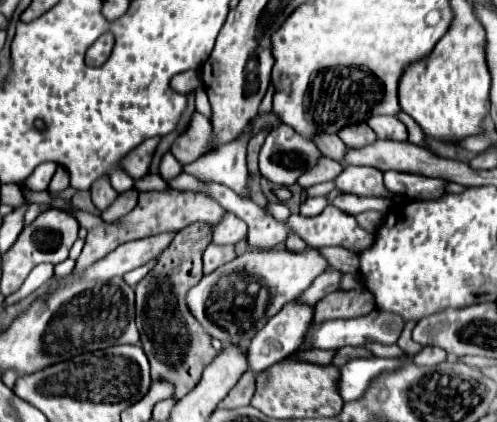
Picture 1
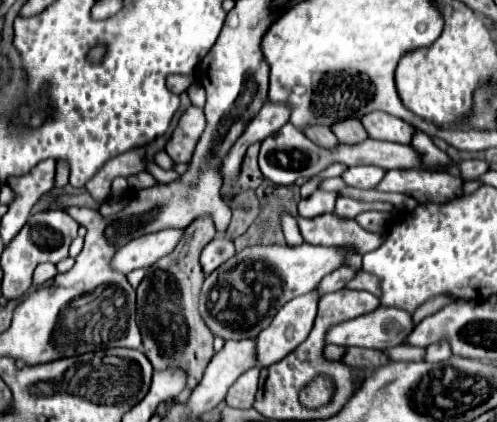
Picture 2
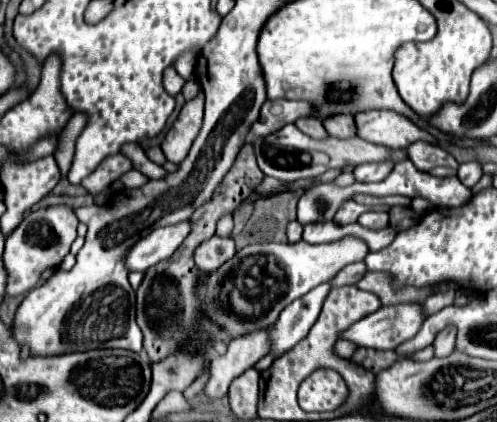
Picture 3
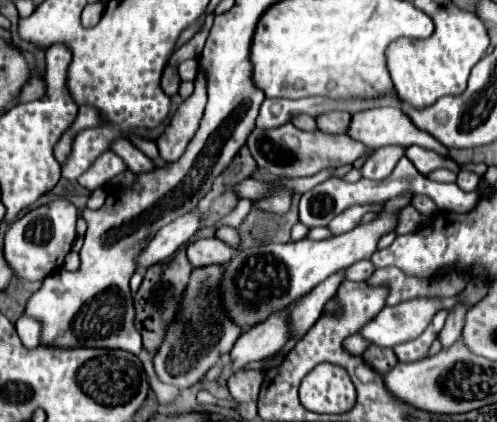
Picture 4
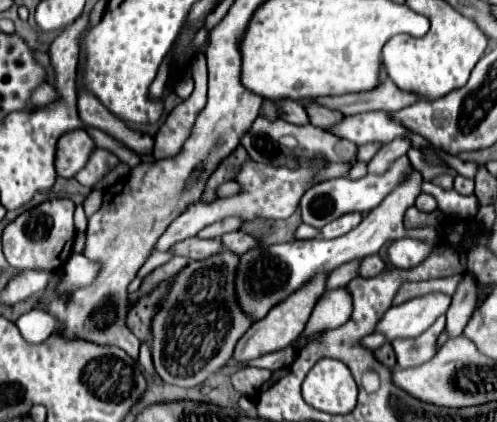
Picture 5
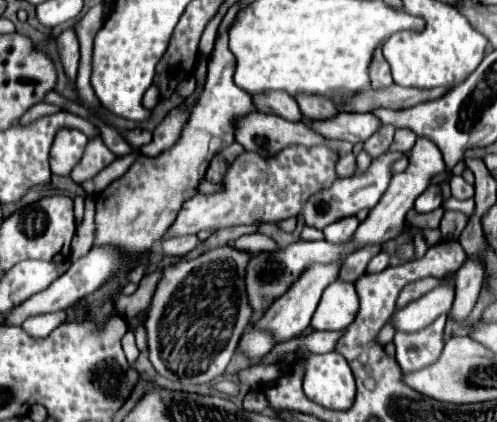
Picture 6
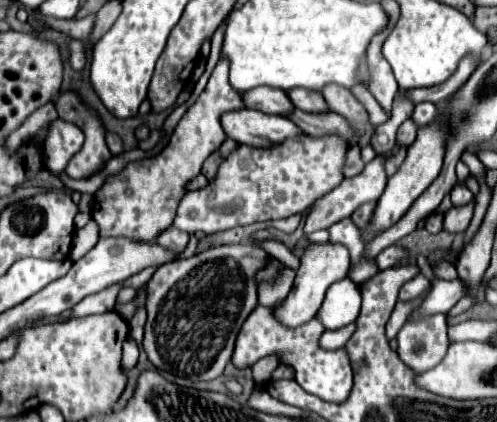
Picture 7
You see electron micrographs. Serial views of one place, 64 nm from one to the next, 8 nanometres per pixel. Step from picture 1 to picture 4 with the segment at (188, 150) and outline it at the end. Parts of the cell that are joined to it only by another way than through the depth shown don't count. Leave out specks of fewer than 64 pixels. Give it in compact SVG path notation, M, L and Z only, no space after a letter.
M200 68L198 74L196 74L196 80L194 80L192 96L186 98L178 106L170 124L166 126L162 136L156 140L162 160L174 162L184 154L188 142L192 140L192 136L198 130L204 106L206 106L206 76Z

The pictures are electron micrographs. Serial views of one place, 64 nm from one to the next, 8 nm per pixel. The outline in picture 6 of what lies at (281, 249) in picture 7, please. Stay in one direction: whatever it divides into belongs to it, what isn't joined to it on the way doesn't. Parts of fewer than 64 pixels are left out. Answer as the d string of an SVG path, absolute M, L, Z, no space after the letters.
M256 232L256 234L250 234L250 236L242 236L234 242L230 242L230 246L238 248L238 250L246 250L246 252L270 252L272 248L280 248L272 238Z

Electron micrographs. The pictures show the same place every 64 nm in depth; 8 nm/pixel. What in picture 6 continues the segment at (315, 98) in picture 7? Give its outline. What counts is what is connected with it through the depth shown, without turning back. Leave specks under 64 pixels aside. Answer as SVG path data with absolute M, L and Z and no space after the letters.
M296 96L300 110L304 112L306 118L310 120L326 120L336 116L336 106L326 98L326 96Z

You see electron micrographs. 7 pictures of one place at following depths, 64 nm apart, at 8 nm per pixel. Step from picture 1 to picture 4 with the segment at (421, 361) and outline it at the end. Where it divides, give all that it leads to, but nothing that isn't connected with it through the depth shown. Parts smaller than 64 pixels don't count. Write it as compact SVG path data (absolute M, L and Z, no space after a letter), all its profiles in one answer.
M456 304L456 306L448 312L446 324L444 324L442 332L440 332L440 342L442 342L444 348L452 346L452 344L460 338L462 326L464 326L464 316L466 316L468 308L470 308L470 306L466 306L466 304Z

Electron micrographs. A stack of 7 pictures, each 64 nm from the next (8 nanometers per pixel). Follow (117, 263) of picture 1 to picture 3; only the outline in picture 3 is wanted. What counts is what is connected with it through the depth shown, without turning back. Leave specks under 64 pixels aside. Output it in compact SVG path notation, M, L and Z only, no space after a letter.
M184 220L174 226L162 226L150 232L128 250L126 256L128 270L144 272L150 266L158 264L160 260L166 260L186 240L188 232L190 232L190 220Z

